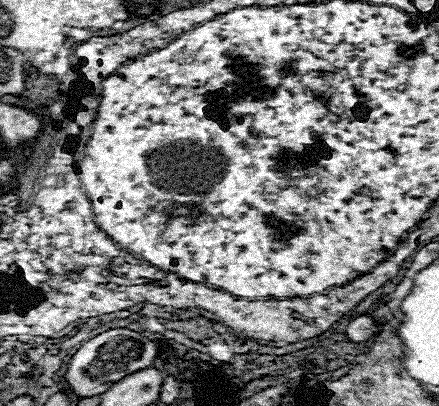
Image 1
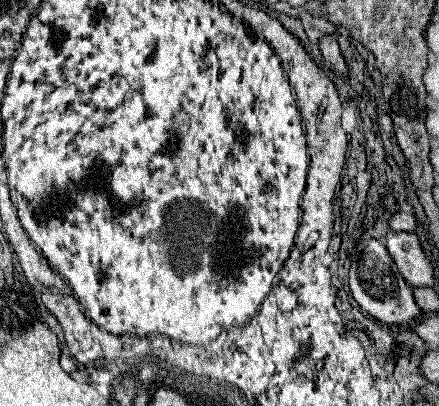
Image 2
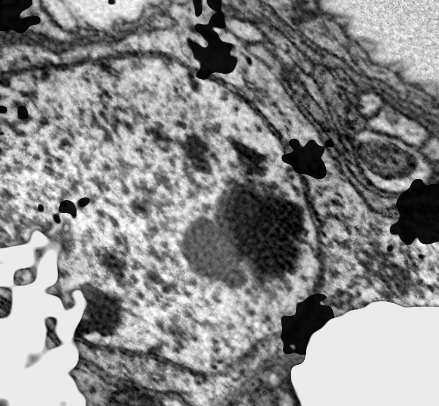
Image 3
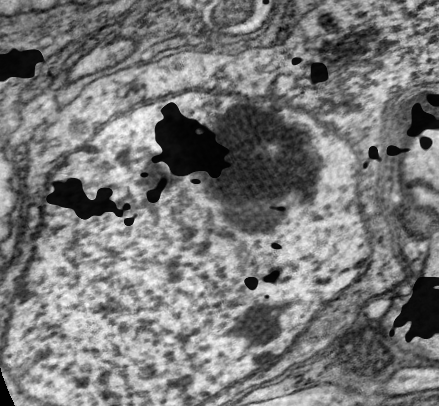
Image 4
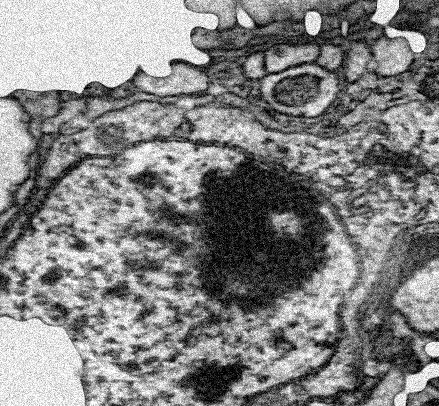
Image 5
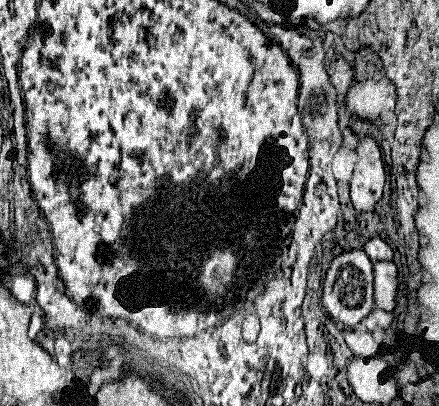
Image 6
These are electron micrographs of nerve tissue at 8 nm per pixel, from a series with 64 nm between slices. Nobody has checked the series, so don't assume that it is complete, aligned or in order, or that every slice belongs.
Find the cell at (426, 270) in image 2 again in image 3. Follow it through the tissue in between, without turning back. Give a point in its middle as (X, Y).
(389, 120)

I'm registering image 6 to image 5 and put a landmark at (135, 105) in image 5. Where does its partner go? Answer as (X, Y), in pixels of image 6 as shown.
(345, 127)

